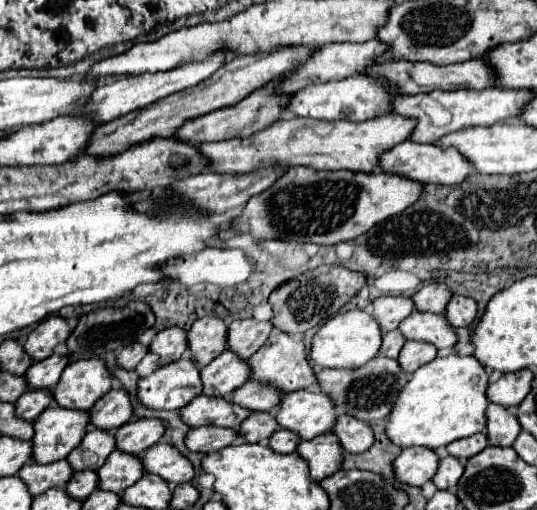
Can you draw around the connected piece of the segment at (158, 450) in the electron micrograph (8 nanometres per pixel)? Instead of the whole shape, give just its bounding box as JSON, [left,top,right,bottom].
[141,443,195,485]

